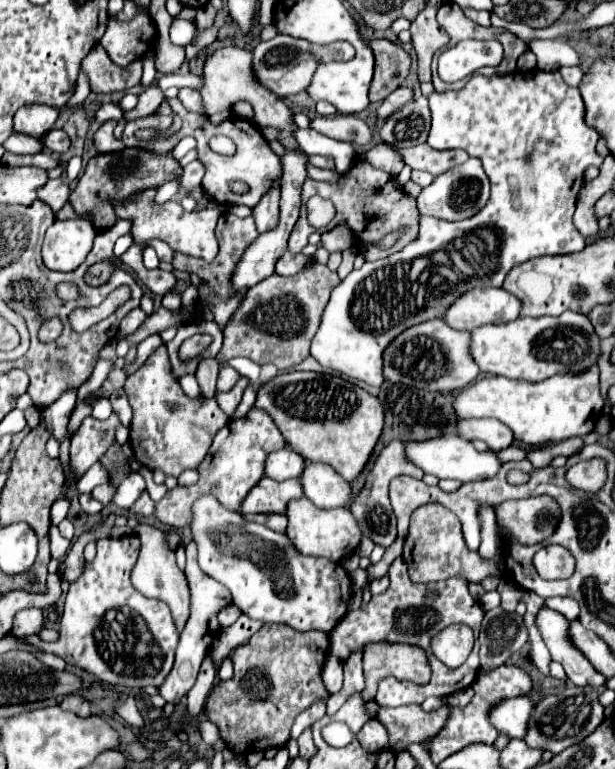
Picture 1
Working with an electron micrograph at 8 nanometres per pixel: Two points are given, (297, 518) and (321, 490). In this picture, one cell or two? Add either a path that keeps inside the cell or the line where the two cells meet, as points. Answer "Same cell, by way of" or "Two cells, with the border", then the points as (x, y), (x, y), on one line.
Two cells, with the border (304, 496), (320, 509), (349, 506)

